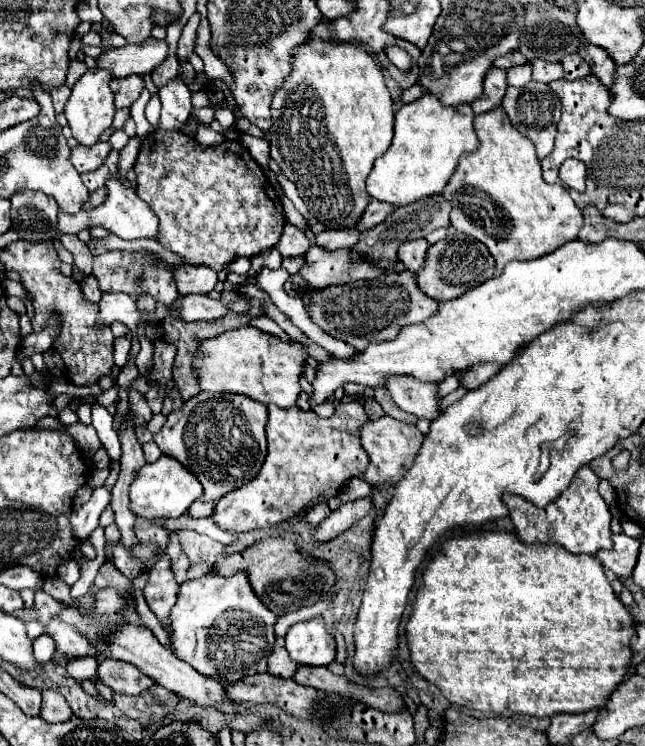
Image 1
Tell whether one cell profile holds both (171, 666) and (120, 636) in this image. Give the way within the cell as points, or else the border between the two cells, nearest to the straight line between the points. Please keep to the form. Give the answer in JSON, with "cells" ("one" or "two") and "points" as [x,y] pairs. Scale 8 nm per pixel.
{"cells":"one","points":[[145,649]]}

